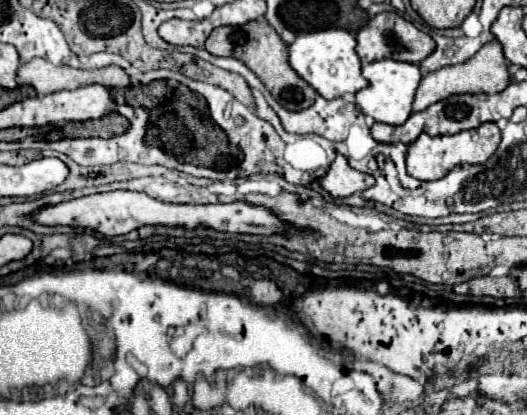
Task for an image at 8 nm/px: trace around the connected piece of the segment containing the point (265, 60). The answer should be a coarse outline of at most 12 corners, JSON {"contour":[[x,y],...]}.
{"contour":[[265,19],[217,27],[205,49],[235,57],[285,109],[317,91],[289,65],[287,43]]}

